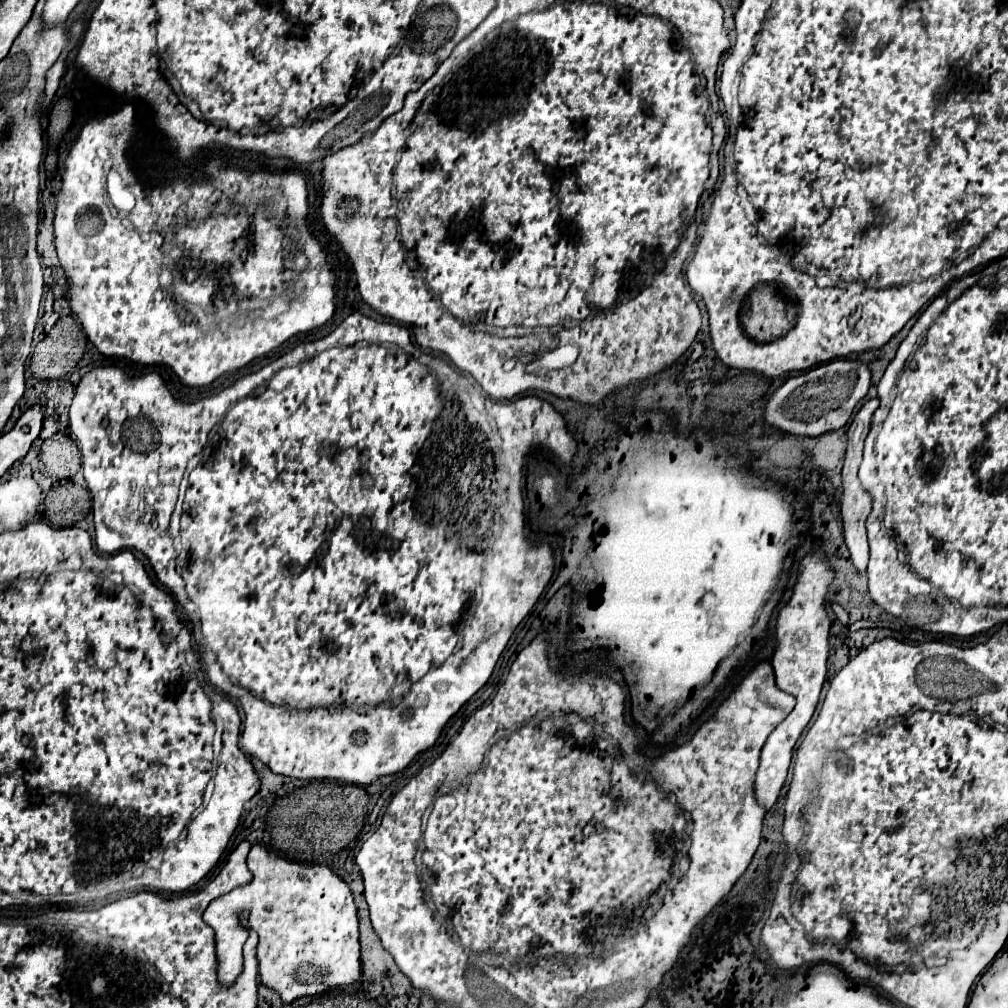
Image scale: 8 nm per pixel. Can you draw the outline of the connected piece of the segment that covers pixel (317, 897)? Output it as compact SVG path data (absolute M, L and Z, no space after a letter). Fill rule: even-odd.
M254 843L248 853L248 869L252 873L252 881L232 889L230 893L214 899L203 914L203 920L216 933L216 959L218 959L218 981L222 987L232 987L244 967L242 947L250 929L258 933L260 941L256 947L258 971L262 985L276 991L282 1003L292 1003L298 997L316 995L318 991L328 991L342 985L352 985L362 975L360 963L360 931L358 931L358 909L354 903L354 895L350 885L338 877L326 863L306 863L292 861L280 855L277 863L275 853L264 843ZM248 909L248 925L240 925L240 913Z

